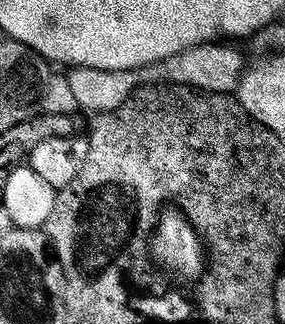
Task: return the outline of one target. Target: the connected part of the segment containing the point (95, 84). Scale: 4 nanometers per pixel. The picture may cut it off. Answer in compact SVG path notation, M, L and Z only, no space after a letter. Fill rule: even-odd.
M214 43L212 45L196 45L194 49L188 49L182 53L171 55L162 61L156 61L154 65L144 65L141 69L124 69L123 71L107 71L106 69L96 69L95 67L73 67L68 70L67 80L71 89L71 95L75 95L75 103L78 110L86 109L90 115L115 111L115 107L127 103L128 99L137 89L144 88L145 85L160 83L163 85L186 85L192 89L202 89L212 93L232 94L236 90L237 84L241 82L241 75L247 68L247 61L244 61L229 43Z

